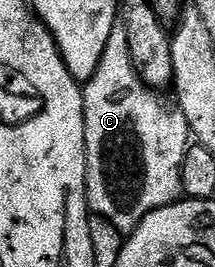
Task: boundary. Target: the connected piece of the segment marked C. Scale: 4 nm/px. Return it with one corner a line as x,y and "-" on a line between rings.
122,27
111,31
105,54
97,66
97,74
86,81
83,89
83,118
86,142
86,194
88,209
117,226
119,232
129,234
145,214
161,206
174,204
182,195
181,166
185,143
179,137
180,125
171,121
167,108
159,104
158,95
140,80
131,59
129,44
125,42

